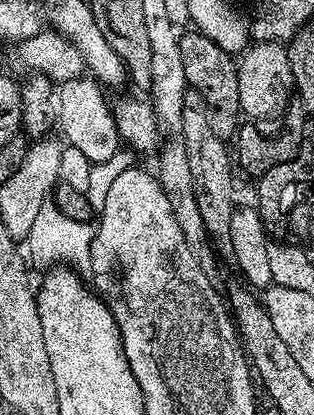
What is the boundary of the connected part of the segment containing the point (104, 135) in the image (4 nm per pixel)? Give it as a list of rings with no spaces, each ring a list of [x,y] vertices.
[[[82,76],[62,81],[55,96],[57,124],[58,127],[60,124],[64,136],[68,139],[68,145],[80,150],[95,166],[110,163],[121,148],[119,131],[115,119],[112,118],[110,103],[105,100],[102,91],[104,92],[104,89],[97,80]]]

